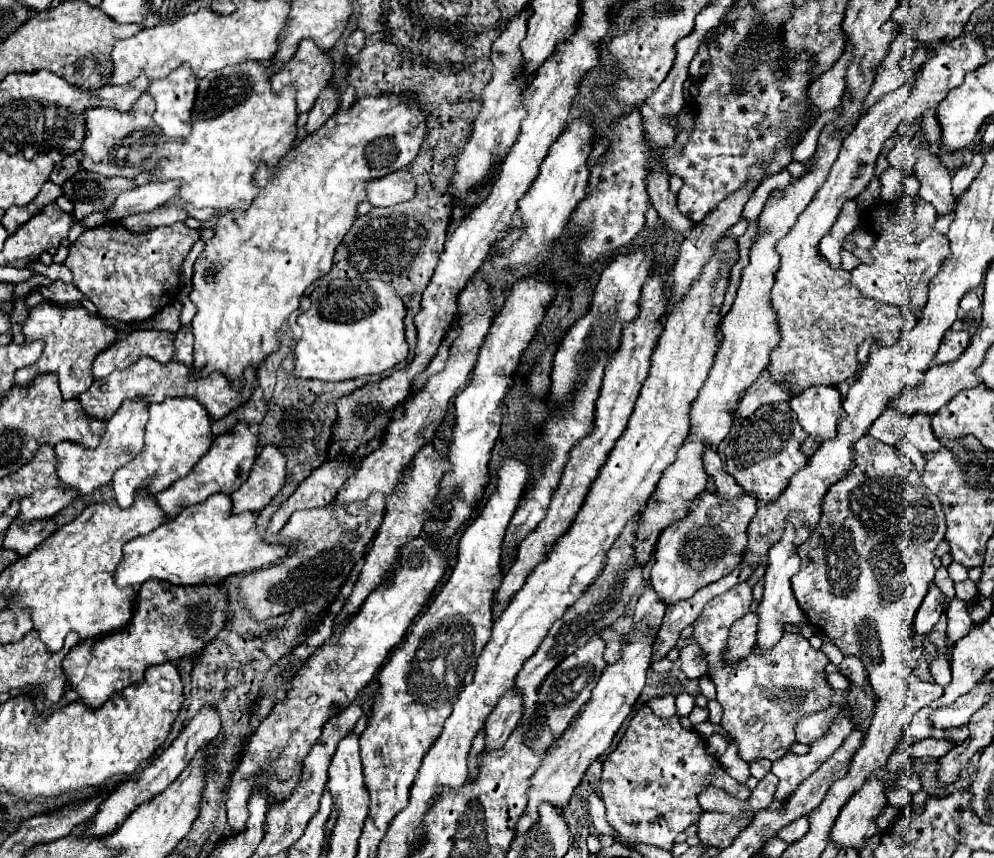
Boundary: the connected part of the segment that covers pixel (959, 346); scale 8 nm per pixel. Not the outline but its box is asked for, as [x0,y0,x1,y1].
[936,330,968,364]

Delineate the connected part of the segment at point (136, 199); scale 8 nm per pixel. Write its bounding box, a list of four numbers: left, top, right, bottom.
[106,180,176,220]

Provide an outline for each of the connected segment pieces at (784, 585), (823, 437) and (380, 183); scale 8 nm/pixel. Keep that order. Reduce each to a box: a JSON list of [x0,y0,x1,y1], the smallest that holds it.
[[754,524,810,652],[790,388,844,456],[366,170,416,206]]

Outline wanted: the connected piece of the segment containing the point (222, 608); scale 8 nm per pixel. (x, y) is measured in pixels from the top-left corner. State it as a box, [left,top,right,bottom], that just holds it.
[62,580,228,708]

